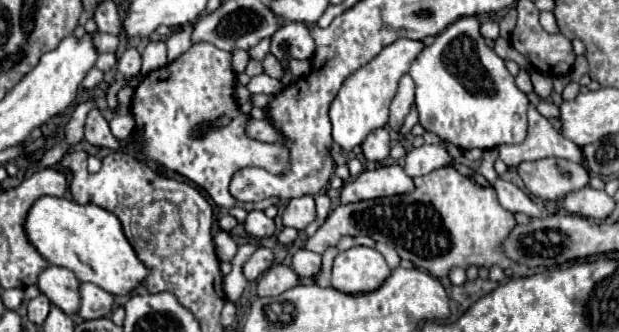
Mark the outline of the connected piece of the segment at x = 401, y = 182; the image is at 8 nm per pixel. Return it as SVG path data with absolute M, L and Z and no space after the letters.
M399 165L367 169L355 181L345 183L341 189L341 203L357 203L365 199L389 197L413 189L411 177Z

